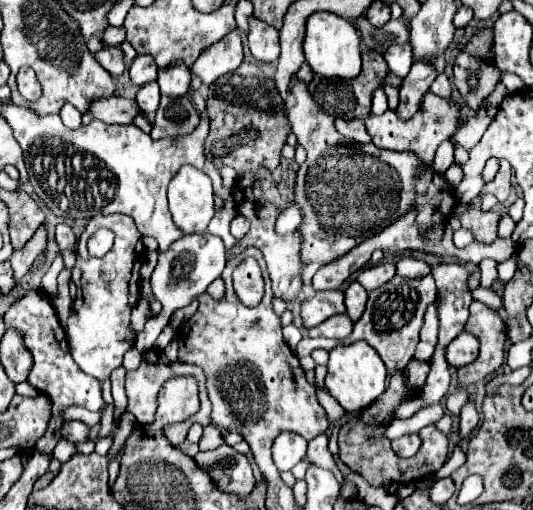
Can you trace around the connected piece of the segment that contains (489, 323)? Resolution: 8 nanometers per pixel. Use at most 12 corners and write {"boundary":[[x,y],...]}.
{"boundary":[[472,301],[466,331],[480,355],[458,369],[460,385],[488,379],[504,363],[504,321]]}

